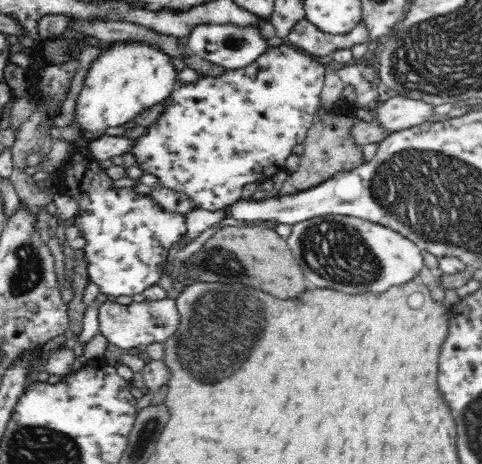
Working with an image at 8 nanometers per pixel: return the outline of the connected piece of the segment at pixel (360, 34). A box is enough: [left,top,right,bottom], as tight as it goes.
[285,19,367,58]

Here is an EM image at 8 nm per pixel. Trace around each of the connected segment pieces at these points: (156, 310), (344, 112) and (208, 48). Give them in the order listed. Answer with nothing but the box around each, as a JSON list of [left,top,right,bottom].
[[97,298,182,352],[275,106,363,196],[187,24,268,70]]

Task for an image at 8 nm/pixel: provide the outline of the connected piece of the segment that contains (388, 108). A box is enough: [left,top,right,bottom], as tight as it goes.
[376,97,433,135]

